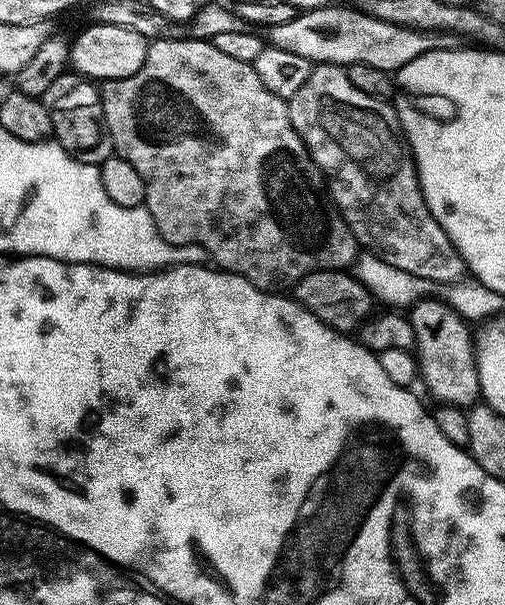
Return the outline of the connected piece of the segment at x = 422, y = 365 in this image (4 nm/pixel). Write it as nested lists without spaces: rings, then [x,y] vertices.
[[[441,297],[418,300],[409,308],[408,318],[414,330],[414,351],[421,382],[426,382],[427,389],[438,398],[439,404],[463,409],[475,406],[482,390],[478,376],[476,339],[471,324]]]

